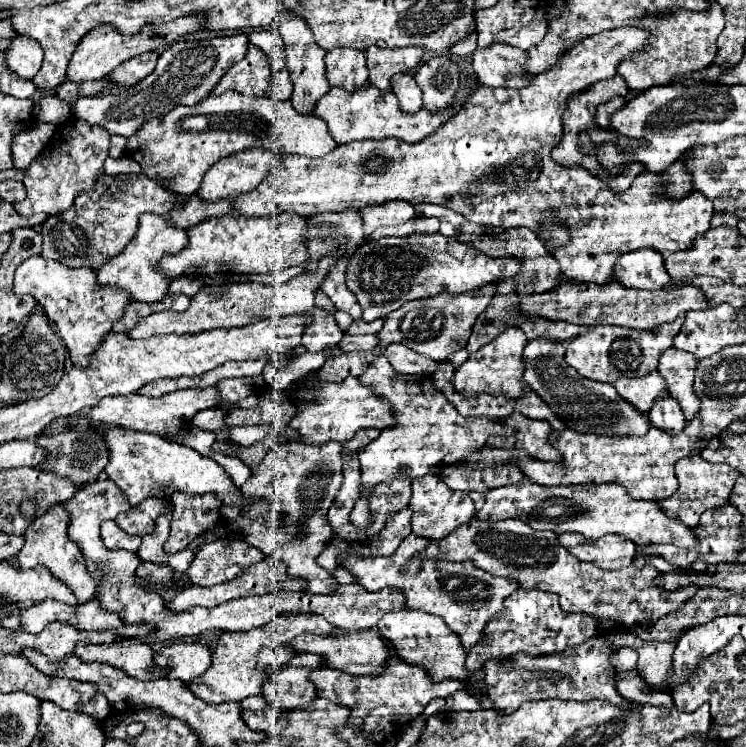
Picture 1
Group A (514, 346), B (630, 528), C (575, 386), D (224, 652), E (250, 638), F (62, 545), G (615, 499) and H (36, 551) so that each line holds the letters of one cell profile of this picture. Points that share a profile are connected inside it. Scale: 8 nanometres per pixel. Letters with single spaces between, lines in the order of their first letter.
A
B G
C
D E
F H

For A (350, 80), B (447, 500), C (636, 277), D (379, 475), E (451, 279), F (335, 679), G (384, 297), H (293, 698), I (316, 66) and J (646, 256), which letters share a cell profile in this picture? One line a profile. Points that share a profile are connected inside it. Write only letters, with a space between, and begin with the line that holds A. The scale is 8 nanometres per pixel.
A
B
C J
D
E G
F
H
I

